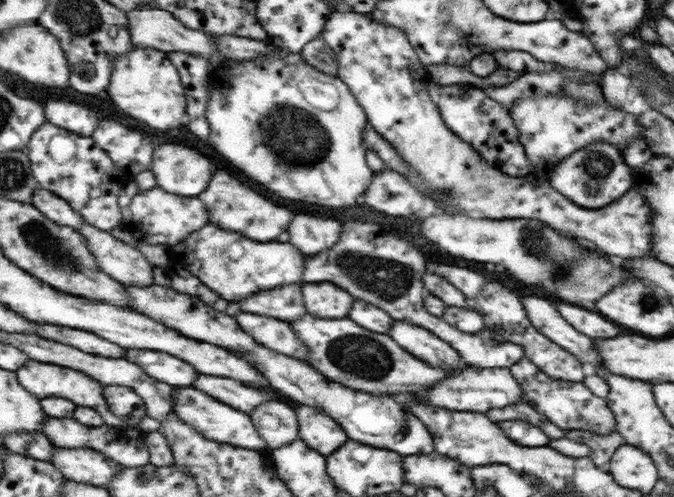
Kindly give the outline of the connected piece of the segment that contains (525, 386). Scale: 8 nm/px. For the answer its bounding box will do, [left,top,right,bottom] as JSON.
[510,358,617,435]

